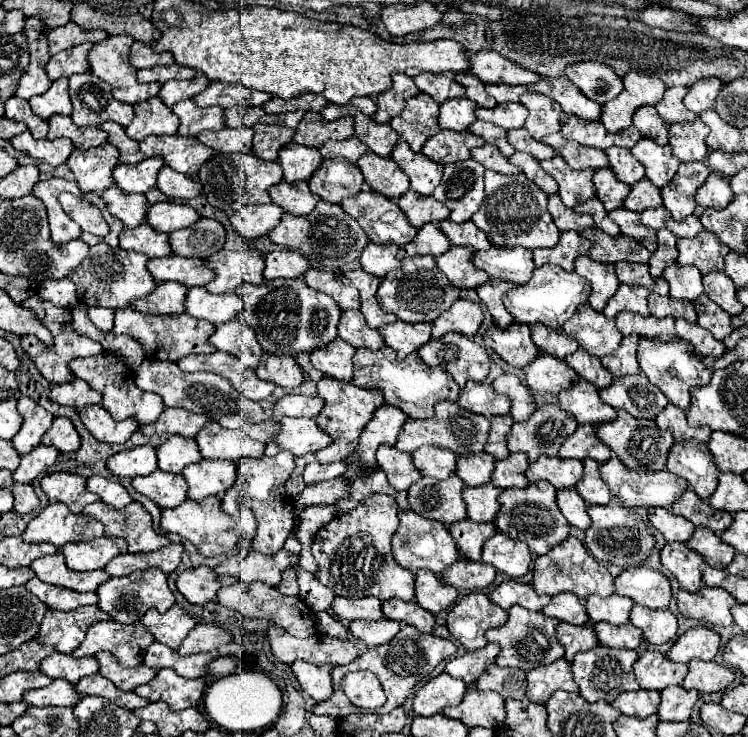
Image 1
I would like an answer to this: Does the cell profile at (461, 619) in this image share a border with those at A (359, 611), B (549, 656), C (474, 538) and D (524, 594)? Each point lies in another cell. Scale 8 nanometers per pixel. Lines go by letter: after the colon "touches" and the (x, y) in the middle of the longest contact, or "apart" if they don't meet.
A: apart
B: touches (494, 627)
C: apart
D: touches (495, 603)

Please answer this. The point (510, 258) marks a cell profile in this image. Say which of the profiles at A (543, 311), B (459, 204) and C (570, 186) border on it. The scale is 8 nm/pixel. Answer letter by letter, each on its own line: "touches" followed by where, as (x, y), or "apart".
A: touches (528, 280)
B: apart
C: apart

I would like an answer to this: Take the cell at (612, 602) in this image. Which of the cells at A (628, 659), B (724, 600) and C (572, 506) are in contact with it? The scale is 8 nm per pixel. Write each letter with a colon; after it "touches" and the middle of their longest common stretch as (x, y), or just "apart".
A: apart
B: apart
C: apart

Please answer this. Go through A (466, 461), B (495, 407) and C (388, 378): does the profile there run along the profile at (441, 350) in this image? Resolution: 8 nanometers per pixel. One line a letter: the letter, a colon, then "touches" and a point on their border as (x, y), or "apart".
A: apart
B: touches (472, 380)
C: touches (439, 366)

